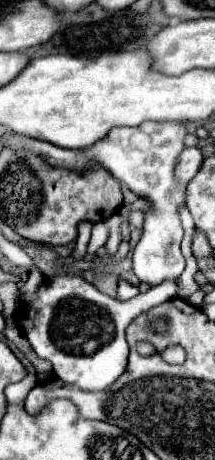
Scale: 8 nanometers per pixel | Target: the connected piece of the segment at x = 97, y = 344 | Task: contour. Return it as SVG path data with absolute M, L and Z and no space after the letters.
M50 277L36 291L36 299L24 307L20 327L40 359L52 363L54 373L64 383L72 383L82 391L102 391L110 387L128 363L128 343L124 337L126 327L150 307L174 299L178 291L176 281L164 281L144 295L122 303L98 291L92 283L80 277Z

